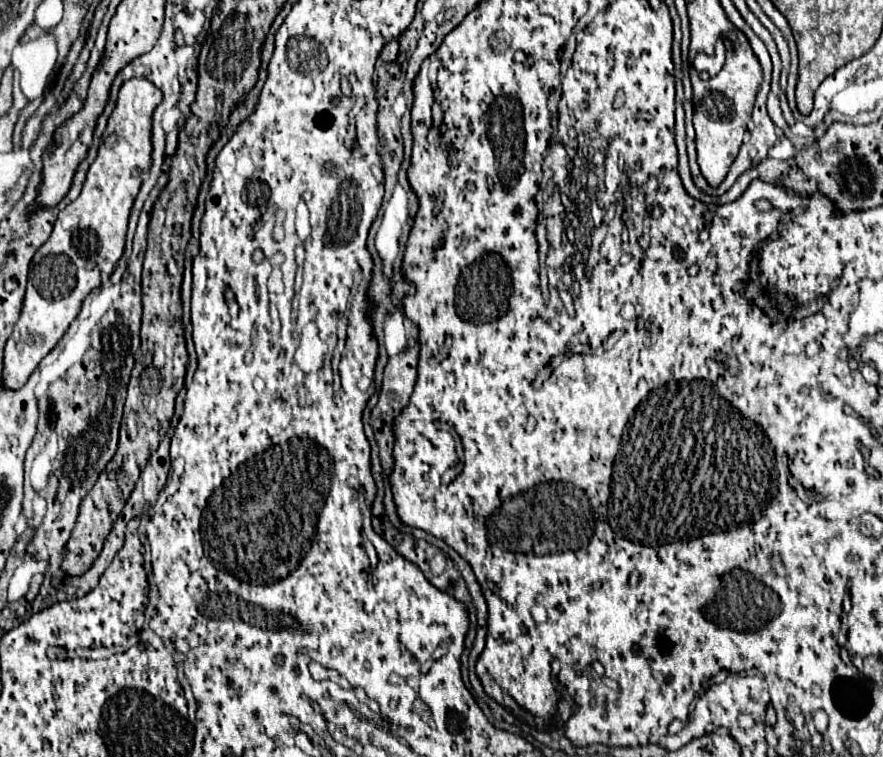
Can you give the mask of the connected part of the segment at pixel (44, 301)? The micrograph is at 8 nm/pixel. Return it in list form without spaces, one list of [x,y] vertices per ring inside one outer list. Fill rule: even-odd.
[[[132,78],[122,84],[116,110],[112,112],[108,120],[108,128],[102,136],[98,158],[94,160],[94,164],[90,166],[86,174],[86,186],[82,188],[82,194],[58,214],[58,220],[54,224],[50,238],[32,258],[32,268],[30,268],[30,278],[28,278],[30,284],[26,288],[24,308],[22,308],[20,320],[14,326],[14,332],[8,338],[6,350],[4,350],[4,382],[8,388],[16,390],[26,384],[28,376],[36,370],[40,360],[58,346],[70,322],[78,316],[84,298],[94,288],[100,288],[100,284],[106,282],[106,278],[110,278],[112,272],[116,270],[118,260],[122,258],[122,252],[124,252],[130,208],[142,184],[140,174],[150,170],[152,166],[152,114],[160,102],[162,102],[162,90],[144,78]],[[60,254],[66,254],[72,260],[72,264],[64,264],[64,256]]]

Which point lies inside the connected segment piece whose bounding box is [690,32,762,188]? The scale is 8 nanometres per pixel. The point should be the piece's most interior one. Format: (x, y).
(723, 104)

